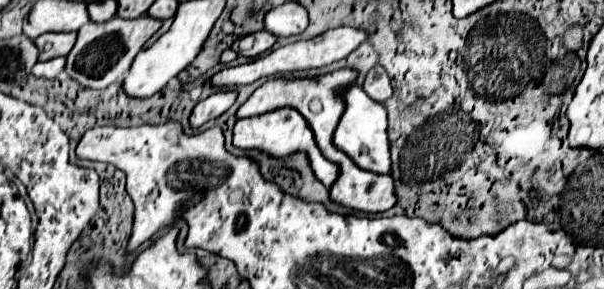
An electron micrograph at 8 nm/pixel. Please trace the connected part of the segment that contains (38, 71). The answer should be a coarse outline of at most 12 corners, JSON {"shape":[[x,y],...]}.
{"shape":[[65,57],[39,61],[35,77],[53,79],[65,67]]}

